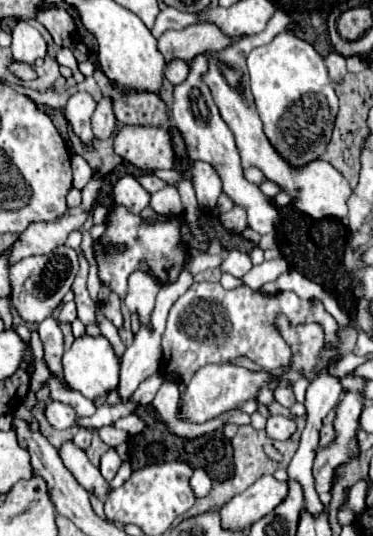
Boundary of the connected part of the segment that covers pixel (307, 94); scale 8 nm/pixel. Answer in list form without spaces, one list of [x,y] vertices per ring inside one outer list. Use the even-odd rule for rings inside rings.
[[[291,31],[279,33],[271,43],[255,47],[247,57],[247,67],[251,75],[251,91],[255,97],[255,107],[259,117],[263,117],[263,129],[269,143],[275,151],[291,165],[303,167],[327,151],[327,143],[333,133],[335,117],[337,117],[337,95],[333,85],[329,83],[325,59],[313,49],[311,43],[295,37]]]

